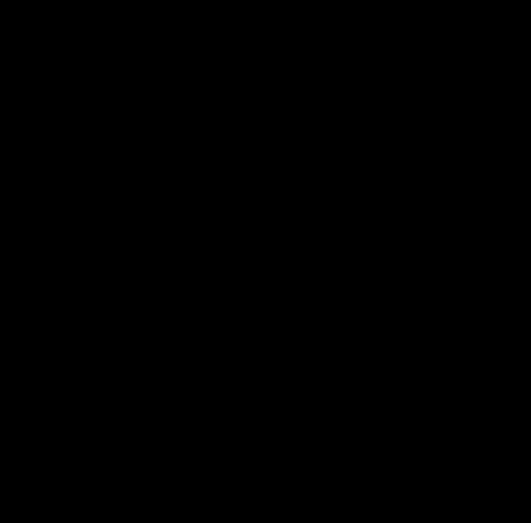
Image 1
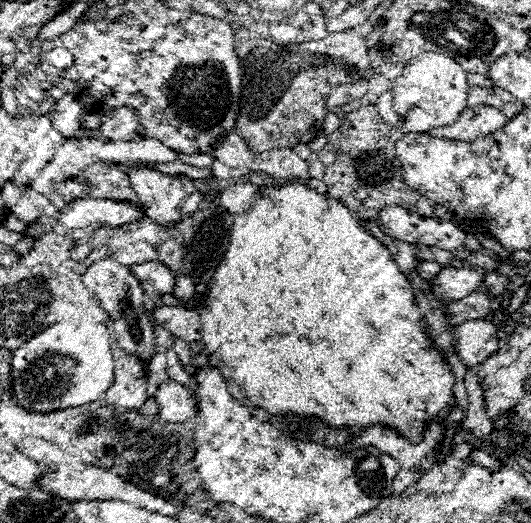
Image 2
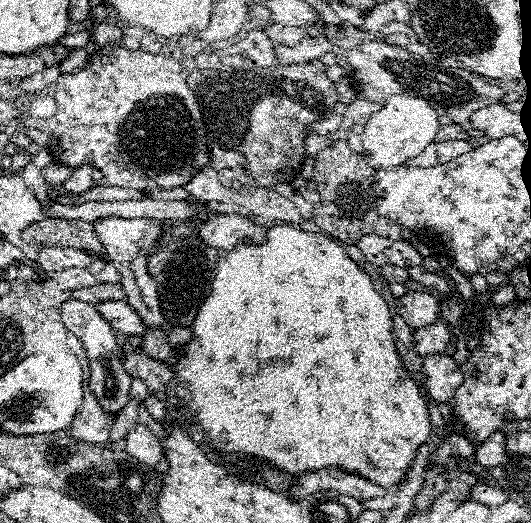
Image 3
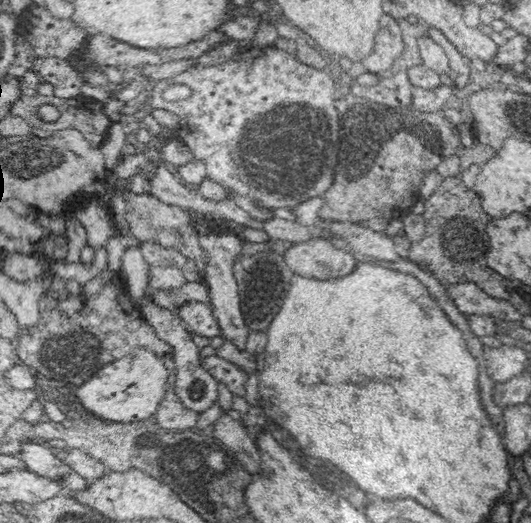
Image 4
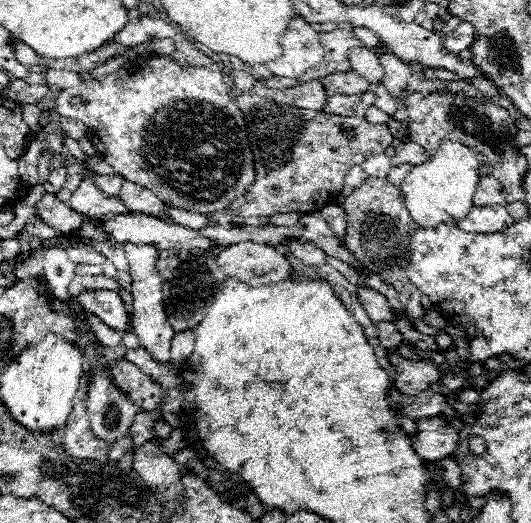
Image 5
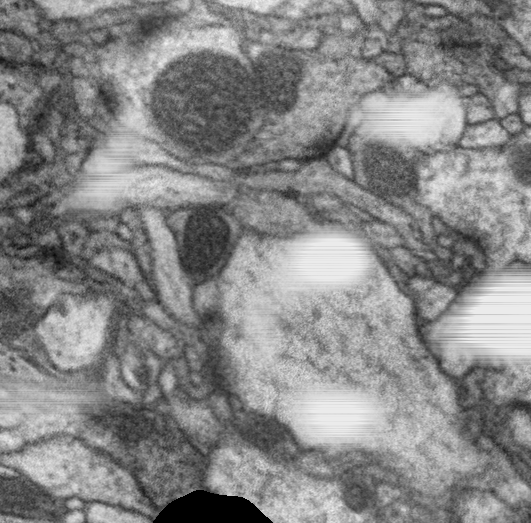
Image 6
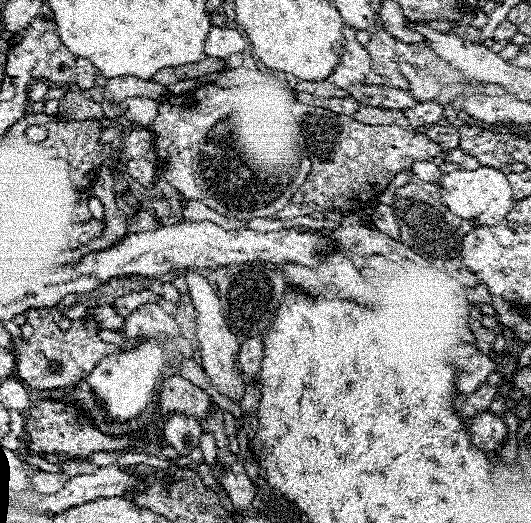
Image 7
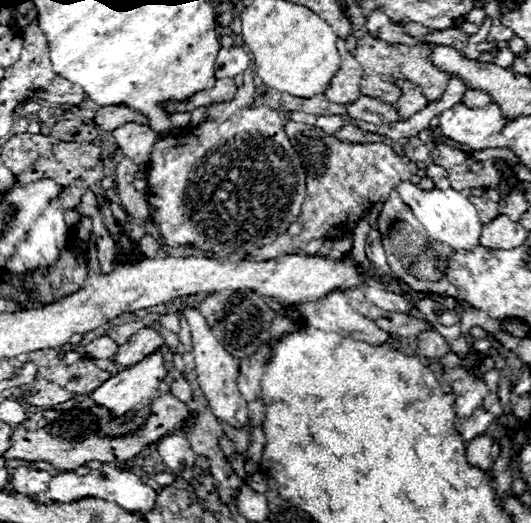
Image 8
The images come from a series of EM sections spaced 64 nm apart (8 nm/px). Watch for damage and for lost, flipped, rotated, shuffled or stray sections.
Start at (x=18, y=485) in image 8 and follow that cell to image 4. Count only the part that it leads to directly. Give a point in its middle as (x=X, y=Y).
(x=91, y=470)

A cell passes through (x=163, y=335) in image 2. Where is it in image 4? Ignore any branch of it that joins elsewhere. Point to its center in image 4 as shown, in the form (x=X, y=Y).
(x=225, y=396)

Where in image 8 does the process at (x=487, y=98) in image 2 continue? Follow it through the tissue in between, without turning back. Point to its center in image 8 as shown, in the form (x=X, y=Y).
(x=488, y=207)

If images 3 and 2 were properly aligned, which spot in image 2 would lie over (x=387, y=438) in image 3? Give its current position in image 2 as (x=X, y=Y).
(x=416, y=404)

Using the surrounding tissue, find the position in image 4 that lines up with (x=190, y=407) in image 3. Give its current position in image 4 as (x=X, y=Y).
(x=270, y=406)

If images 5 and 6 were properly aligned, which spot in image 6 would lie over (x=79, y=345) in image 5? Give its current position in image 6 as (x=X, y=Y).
(x=100, y=304)

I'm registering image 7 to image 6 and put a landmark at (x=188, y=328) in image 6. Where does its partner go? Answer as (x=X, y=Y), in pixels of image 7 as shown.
(x=228, y=391)

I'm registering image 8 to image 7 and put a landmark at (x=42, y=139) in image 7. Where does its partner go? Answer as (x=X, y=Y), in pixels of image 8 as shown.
(x=30, y=156)

